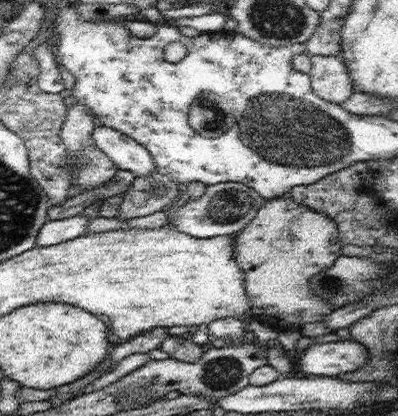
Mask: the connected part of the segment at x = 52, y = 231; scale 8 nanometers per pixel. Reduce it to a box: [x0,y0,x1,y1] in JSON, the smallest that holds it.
[37,214,90,247]

